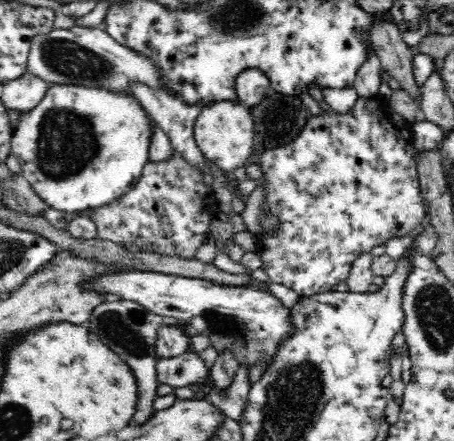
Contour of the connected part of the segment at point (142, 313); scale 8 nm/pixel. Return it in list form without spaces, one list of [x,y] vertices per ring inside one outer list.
[[[115,299],[112,302],[99,304],[91,312],[87,326],[108,348],[118,353],[119,357],[122,357],[133,370],[137,380],[139,401],[137,401],[137,411],[131,417],[130,425],[143,425],[151,417],[154,411],[153,401],[158,397],[156,389],[160,383],[157,381],[158,357],[155,354],[155,343],[161,326],[160,317],[139,303]]]

